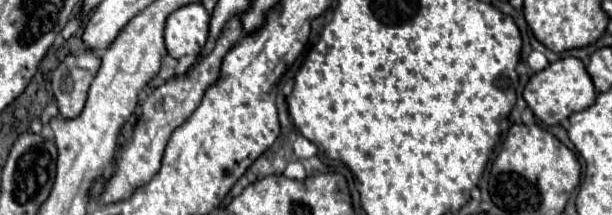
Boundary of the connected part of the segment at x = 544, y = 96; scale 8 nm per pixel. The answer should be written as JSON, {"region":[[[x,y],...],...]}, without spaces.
{"region":[[[564,57],[550,63],[546,69],[534,73],[528,85],[524,87],[522,97],[528,103],[528,107],[534,111],[536,119],[540,119],[544,125],[558,125],[564,119],[568,119],[572,113],[588,109],[596,99],[596,91],[590,75],[586,73],[584,63],[576,57]]]}

